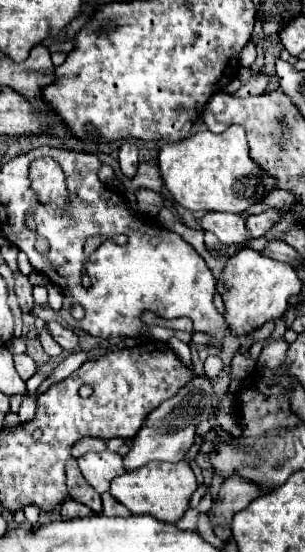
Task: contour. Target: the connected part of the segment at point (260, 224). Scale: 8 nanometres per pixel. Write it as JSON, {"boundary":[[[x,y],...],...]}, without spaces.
{"boundary":[[[269,209],[269,211],[261,213],[261,215],[249,215],[245,225],[247,225],[247,229],[249,229],[249,233],[253,237],[261,237],[261,235],[265,235],[273,227],[273,223],[277,223],[279,215],[281,213],[277,209]]]}

